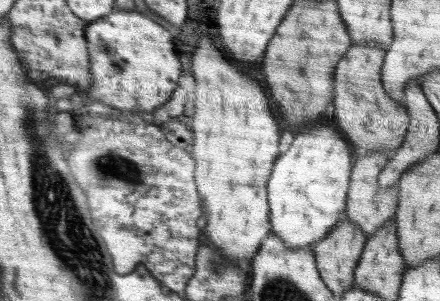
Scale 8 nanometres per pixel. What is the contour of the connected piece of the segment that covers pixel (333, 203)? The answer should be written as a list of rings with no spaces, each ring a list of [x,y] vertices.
[[[325,120],[325,124],[315,124],[315,128],[301,129],[289,150],[275,162],[273,174],[267,181],[268,205],[270,208],[270,232],[275,233],[288,248],[303,248],[315,245],[339,222],[346,210],[346,196],[350,185],[350,174],[356,151],[345,139],[333,122]]]

